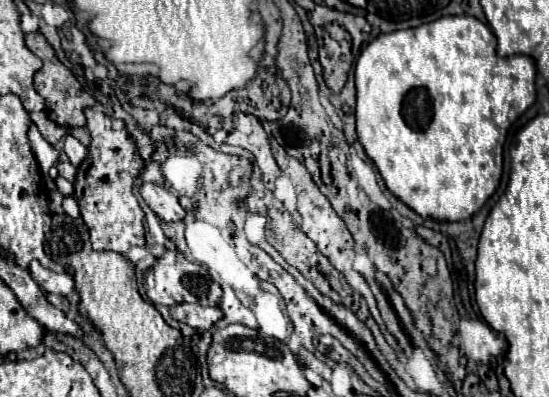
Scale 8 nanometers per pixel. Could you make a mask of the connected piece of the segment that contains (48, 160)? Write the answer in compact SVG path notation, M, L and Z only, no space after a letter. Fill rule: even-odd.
M31 124L29 128L29 140L31 140L31 148L35 148L35 158L39 162L39 168L41 168L41 174L45 178L45 184L47 188L53 192L55 190L55 180L49 176L49 168L59 160L59 150L53 148L41 134L39 130Z

